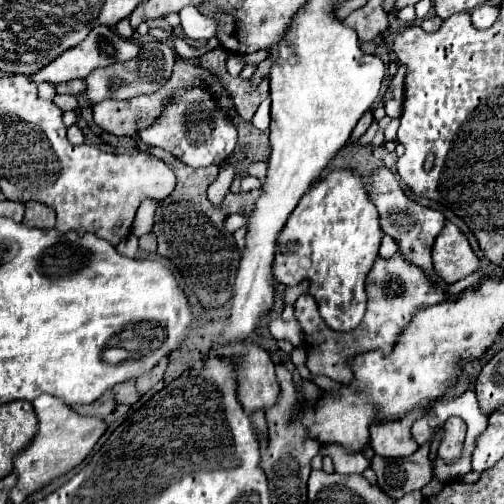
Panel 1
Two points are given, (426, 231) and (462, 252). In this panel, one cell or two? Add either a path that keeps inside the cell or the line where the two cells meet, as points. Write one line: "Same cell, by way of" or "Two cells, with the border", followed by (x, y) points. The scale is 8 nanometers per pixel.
Two cells, with the border (434, 270), (432, 263), (433, 244), (435, 243), (437, 236), (441, 233), (441, 230), (445, 227), (447, 221)

